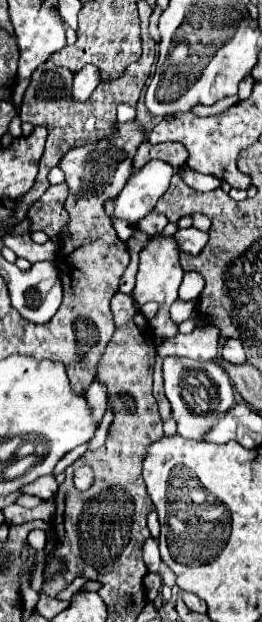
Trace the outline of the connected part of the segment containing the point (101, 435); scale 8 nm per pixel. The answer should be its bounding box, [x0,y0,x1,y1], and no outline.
[89,404,114,451]

